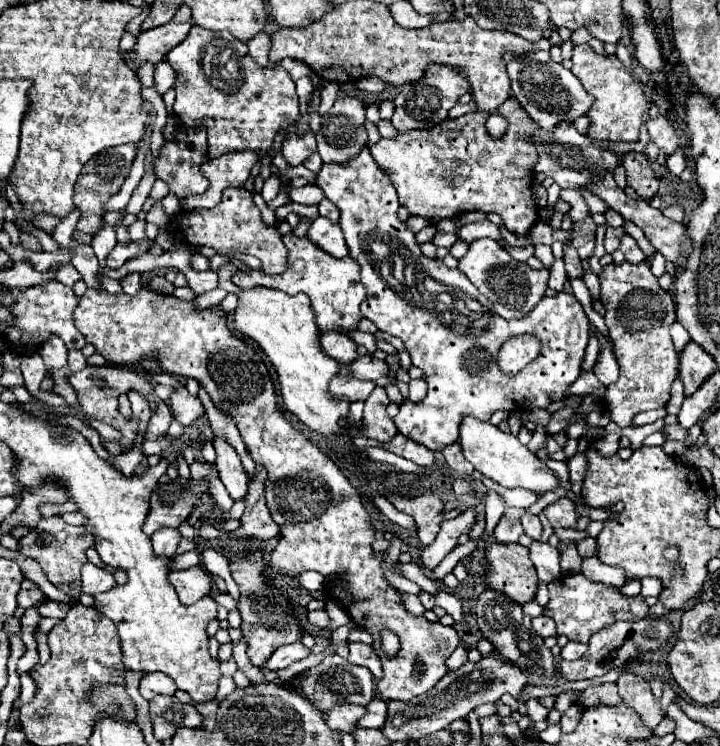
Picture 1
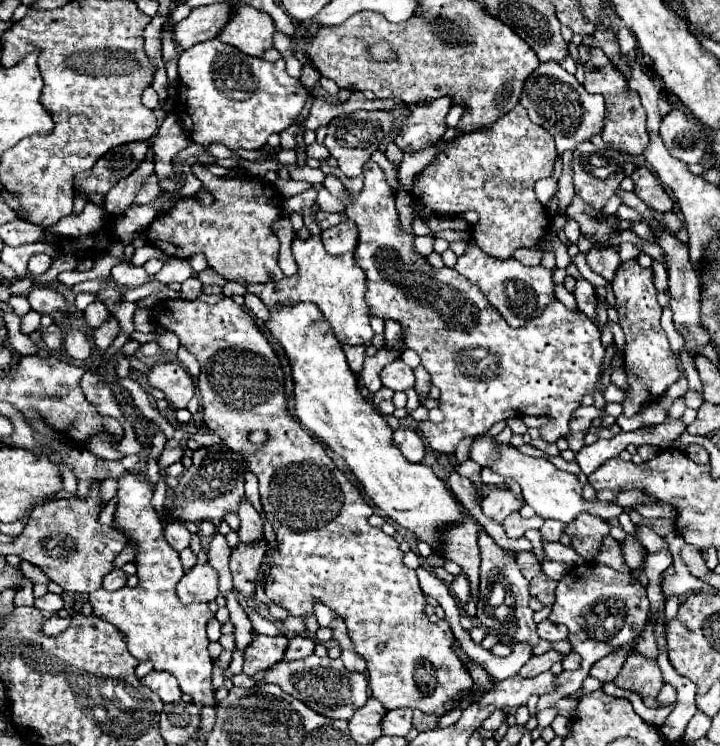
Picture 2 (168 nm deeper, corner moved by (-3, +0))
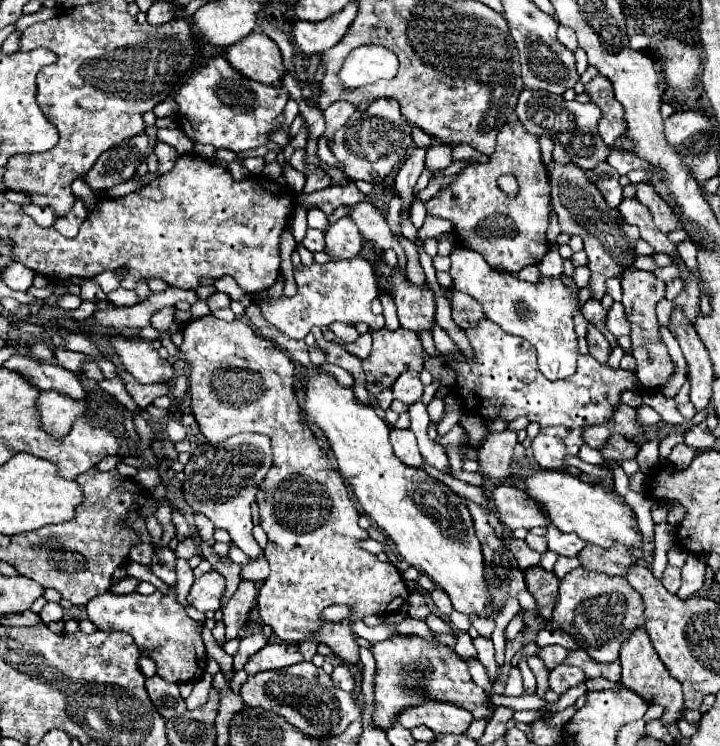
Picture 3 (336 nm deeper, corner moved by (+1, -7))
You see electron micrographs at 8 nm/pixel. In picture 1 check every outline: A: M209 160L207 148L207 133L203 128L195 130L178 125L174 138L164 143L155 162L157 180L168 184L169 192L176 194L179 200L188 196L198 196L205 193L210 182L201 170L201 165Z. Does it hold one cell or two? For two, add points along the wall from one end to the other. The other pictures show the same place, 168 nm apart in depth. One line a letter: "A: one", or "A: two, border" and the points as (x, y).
A: one

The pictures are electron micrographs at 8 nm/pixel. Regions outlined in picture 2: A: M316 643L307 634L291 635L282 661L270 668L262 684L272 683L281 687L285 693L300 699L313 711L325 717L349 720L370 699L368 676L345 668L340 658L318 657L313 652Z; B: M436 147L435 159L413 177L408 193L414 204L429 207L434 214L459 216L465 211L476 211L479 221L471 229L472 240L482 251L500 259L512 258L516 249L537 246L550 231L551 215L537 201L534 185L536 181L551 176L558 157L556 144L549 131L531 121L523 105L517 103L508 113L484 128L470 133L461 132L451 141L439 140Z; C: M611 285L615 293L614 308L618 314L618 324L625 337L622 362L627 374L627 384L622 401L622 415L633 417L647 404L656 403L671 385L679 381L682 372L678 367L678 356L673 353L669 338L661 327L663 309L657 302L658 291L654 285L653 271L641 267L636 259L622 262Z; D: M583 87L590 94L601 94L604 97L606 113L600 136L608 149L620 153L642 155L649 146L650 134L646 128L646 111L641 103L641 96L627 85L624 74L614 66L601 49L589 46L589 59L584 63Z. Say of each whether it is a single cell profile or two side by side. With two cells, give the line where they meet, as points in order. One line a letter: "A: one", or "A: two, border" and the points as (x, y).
A: two, border (314, 654), (292, 660), (283, 659)
B: one
C: one
D: one

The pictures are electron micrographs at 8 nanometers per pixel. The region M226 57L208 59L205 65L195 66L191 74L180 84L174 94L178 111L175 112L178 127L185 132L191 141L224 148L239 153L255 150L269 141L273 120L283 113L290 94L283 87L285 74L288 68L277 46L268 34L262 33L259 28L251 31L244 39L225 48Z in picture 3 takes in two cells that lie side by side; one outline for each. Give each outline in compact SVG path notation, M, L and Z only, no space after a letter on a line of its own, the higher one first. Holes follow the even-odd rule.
M259 28L251 31L244 39L225 48L229 64L246 76L266 87L282 87L288 68L277 46L268 34Z
M213 57L205 65L195 66L177 88L175 117L178 127L191 141L239 153L267 144L273 120L283 113L289 98L290 94L283 86L266 87L266 84L246 79L226 57Z

